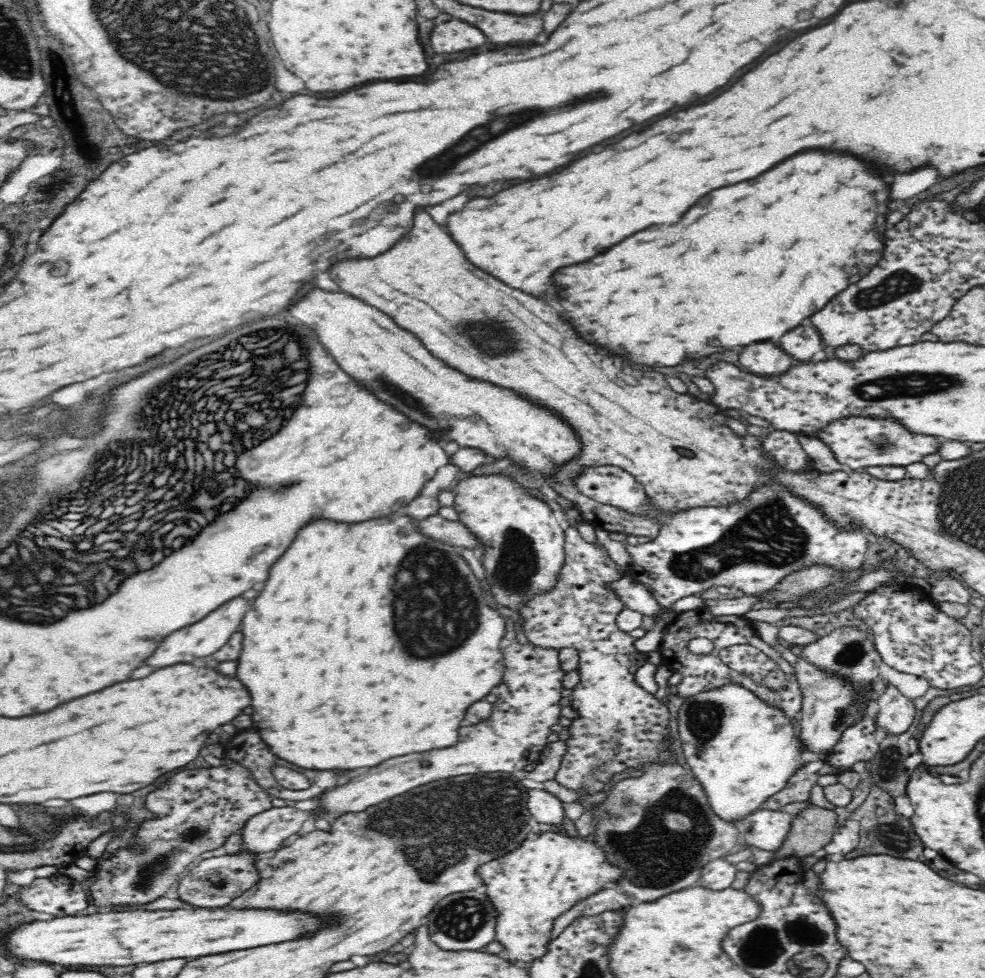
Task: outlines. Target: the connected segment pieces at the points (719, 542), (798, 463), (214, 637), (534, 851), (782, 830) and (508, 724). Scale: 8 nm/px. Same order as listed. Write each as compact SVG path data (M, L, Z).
M612 465L604 466L589 466L584 467L582 470L578 470L576 476L572 476L574 481L574 488L577 495L588 497L592 502L602 503L606 508L616 508L620 511L626 511L632 515L642 515L642 517L648 517L652 519L654 523L658 523L658 535L648 542L647 544L639 544L636 546L626 545L626 550L632 557L631 568L634 569L634 574L638 578L634 578L636 582L643 584L653 595L654 598L658 599L658 603L662 607L671 608L673 603L684 596L690 596L690 594L696 594L696 592L702 592L708 590L714 586L727 586L728 588L734 586L738 590L744 591L744 594L752 597L756 597L757 600L770 602L767 596L776 588L778 583L781 583L782 579L786 579L786 576L793 575L794 572L802 572L806 568L812 568L812 566L825 566L825 568L831 568L831 570L837 570L837 574L848 574L848 572L854 572L854 570L860 570L864 566L864 560L867 552L867 541L865 532L862 529L856 529L855 531L838 531L836 525L832 525L816 507L806 503L804 499L792 495L788 491L782 491L782 487L778 483L772 483L767 487L756 489L751 492L751 495L743 501L737 502L736 504L729 504L723 507L714 506L697 506L690 508L676 508L672 511L669 509L668 512L657 508L653 505L653 502L647 497L646 491L643 486L628 472Z
M773 430L763 439L763 451L785 470L812 470L806 451L802 450L794 433Z
M234 598L230 602L226 602L222 608L214 610L210 616L206 616L204 620L188 626L188 628L182 628L178 632L172 632L170 636L164 638L164 642L146 658L146 664L148 666L154 666L154 668L162 668L162 666L168 666L168 664L180 664L180 662L192 662L194 658L204 658L204 656L210 656L214 654L216 650L220 650L234 632L238 632L238 626L244 618L244 614L250 610L250 604L244 600L244 598Z
M544 832L538 834L536 840L524 840L516 850L508 852L498 860L490 860L478 868L478 877L484 882L486 898L494 904L493 912L498 912L494 918L496 926L496 942L504 946L502 958L510 962L534 962L541 959L548 952L549 942L552 940L551 932L554 921L567 910L586 900L589 896L599 893L608 882L618 882L624 876L624 869L612 866L606 860L602 848L592 840L582 840L580 836L568 836L560 832Z
M760 808L740 819L737 830L744 836L745 842L773 852L786 840L794 816L781 810L773 811Z
M514 640L504 648L503 655L505 672L500 684L494 688L498 699L493 703L490 720L462 728L460 744L450 746L448 750L398 756L378 764L376 768L370 768L366 774L352 778L348 784L335 787L332 792L320 794L320 816L330 820L345 813L362 812L369 806L442 778L479 772L518 774L526 766L538 762L542 750L550 742L558 740L558 736L550 731L552 726L558 724L558 716L562 715L558 702L561 699L560 692L564 690L562 679L565 673L560 671L558 651L554 648L535 647L532 643L522 645Z

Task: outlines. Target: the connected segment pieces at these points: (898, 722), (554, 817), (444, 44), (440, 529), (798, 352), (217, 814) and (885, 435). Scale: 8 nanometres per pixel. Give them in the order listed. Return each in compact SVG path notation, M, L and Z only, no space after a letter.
M888 685L877 702L879 710L874 725L876 729L884 731L886 736L902 734L914 724L917 714L913 701L902 695L894 685Z
M527 789L527 804L530 813L538 822L550 822L550 824L562 824L564 818L563 802L544 789Z
M450 20L438 24L430 36L430 46L438 54L452 54L468 48L478 48L484 42L486 42L484 34L462 20Z
M438 514L432 515L420 520L419 531L430 538L442 540L456 548L470 549L478 556L486 552L486 543L482 543L460 520L444 519Z
M798 326L798 328L794 328L782 336L780 348L796 360L810 360L816 352L822 352L825 346L817 328Z
M226 760L225 765L220 767L192 768L178 772L168 780L164 788L158 788L146 796L146 808L156 817L144 821L136 833L137 842L143 846L135 849L123 847L112 853L110 858L98 860L95 869L92 870L94 883L90 888L96 906L105 910L118 904L146 904L162 897L162 894L168 892L170 886L177 881L178 874L186 873L188 867L196 862L202 852L220 848L226 842L226 838L232 832L242 829L249 818L270 810L271 799L272 795L256 783L252 773L248 773L242 765L234 761Z
M850 417L829 424L820 432L810 434L822 439L834 452L836 460L849 470L858 468L875 468L878 466L908 466L920 462L926 454L934 454L940 446L934 436L918 436L906 432L896 420L874 420L870 417Z

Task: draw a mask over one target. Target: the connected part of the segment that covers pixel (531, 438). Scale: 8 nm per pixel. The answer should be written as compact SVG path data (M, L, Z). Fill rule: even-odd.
M314 288L300 302L290 306L290 314L310 326L318 334L318 340L324 344L324 348L330 350L334 360L342 366L342 370L354 380L364 382L364 386L370 388L380 400L396 406L402 414L426 428L432 428L436 434L440 428L450 428L450 432L444 434L446 442L456 440L462 446L480 448L494 458L510 456L512 460L524 464L528 470L534 470L538 474L552 474L556 470L554 466L568 462L580 452L580 442L574 430L558 416L554 416L546 408L538 408L526 402L510 390L502 390L480 380L470 380L462 376L462 372L448 368L438 358L430 356L430 352L414 334L402 332L402 328L398 328L389 316L368 306L363 300L352 298L344 292L324 292L320 288Z

